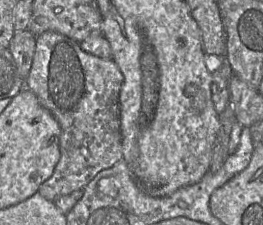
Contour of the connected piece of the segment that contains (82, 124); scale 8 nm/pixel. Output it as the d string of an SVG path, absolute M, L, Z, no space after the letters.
M53 31L36 37L35 55L25 87L36 95L61 127L60 160L53 175L39 189L45 199L54 202L61 196L84 189L99 172L123 159L119 101L123 80L119 67L112 59L102 59L85 52L78 42L69 37Z

